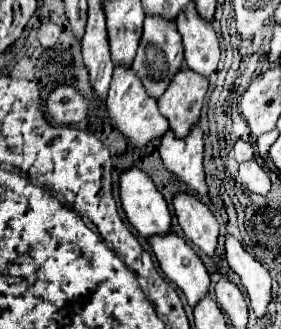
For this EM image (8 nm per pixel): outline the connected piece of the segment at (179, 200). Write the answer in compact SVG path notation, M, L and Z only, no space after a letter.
M177 192L173 196L173 212L185 236L191 238L191 242L205 254L215 254L219 224L213 212L197 196L185 192Z

